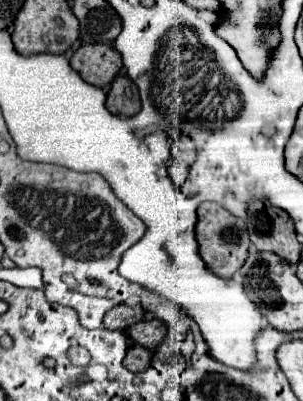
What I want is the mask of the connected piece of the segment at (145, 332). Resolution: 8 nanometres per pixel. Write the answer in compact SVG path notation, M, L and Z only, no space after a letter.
M143 320L139 324L133 324L127 330L127 336L139 346L155 350L157 344L161 344L161 340L167 336L167 324L163 320Z

